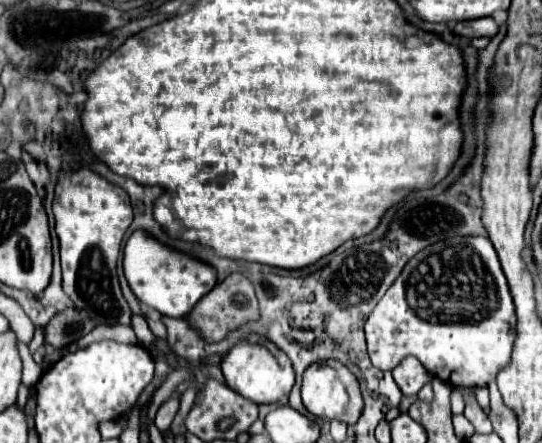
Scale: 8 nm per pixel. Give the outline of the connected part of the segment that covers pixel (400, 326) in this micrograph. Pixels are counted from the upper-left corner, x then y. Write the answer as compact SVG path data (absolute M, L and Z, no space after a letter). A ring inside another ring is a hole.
M456 236L428 246L404 266L398 280L366 320L368 356L380 370L394 370L406 356L414 356L430 374L450 386L480 388L496 380L498 370L510 364L514 326L514 300L506 286L506 276L502 274L494 246L482 236Z

